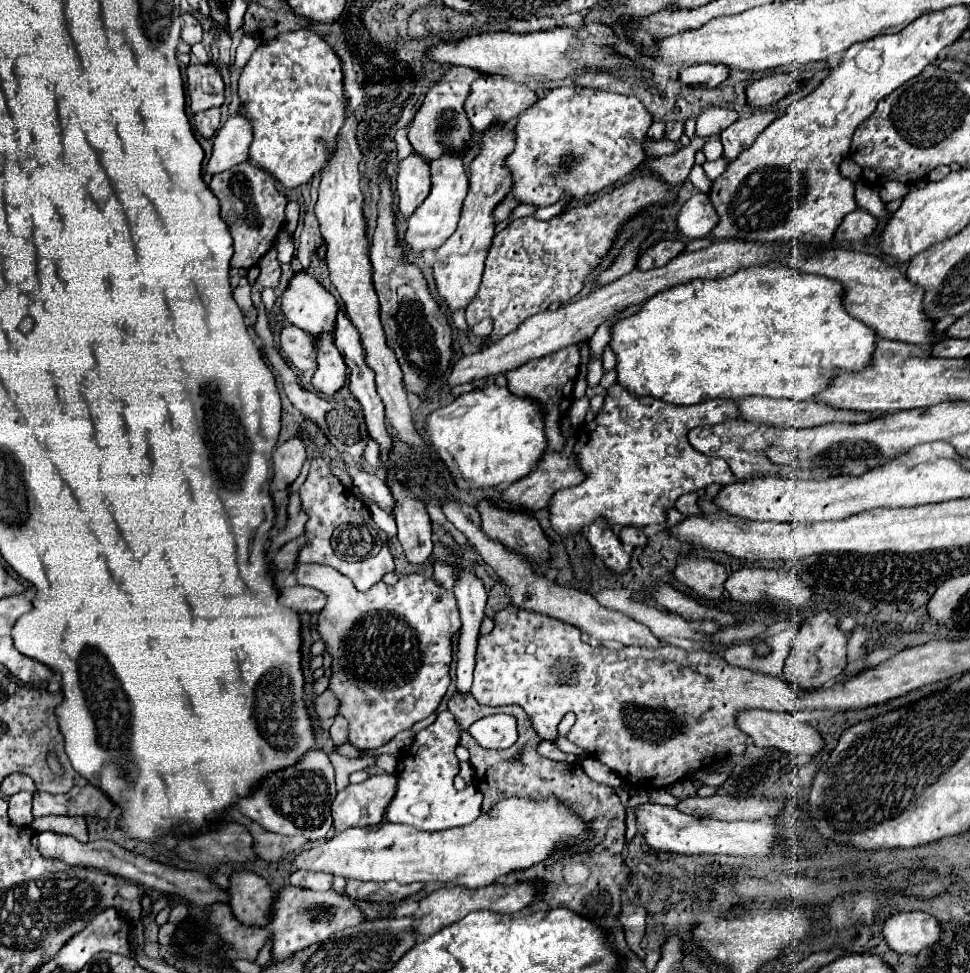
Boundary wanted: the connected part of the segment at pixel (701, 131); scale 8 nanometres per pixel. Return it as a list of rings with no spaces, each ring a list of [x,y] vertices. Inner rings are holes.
[[[704,109],[696,121],[696,135],[718,135],[737,119],[734,109]]]

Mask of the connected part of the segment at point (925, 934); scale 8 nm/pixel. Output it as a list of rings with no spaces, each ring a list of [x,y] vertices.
[[[900,911],[884,923],[884,939],[898,955],[918,955],[940,937],[940,923],[924,911]]]

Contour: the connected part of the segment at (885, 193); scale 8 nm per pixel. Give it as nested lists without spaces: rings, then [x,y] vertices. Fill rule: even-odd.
[[[888,181],[888,183],[880,189],[880,199],[882,199],[884,203],[888,203],[888,201],[894,201],[894,199],[906,197],[906,193],[908,193],[908,187],[906,187],[906,185],[896,183],[896,181]]]

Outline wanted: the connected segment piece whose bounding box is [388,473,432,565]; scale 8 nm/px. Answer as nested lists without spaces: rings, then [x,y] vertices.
[[[388,473],[388,485],[396,495],[396,525],[398,525],[398,541],[404,547],[404,555],[408,563],[424,563],[432,555],[432,523],[426,513],[422,501],[414,499],[414,495],[404,491],[404,485],[396,479],[394,473]]]

